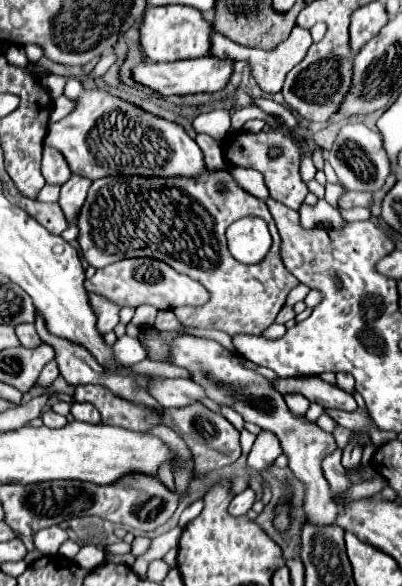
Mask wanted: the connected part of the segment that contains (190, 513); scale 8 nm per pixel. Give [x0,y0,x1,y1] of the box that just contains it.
[180,500,202,528]

